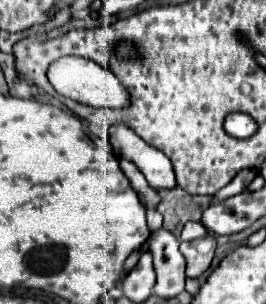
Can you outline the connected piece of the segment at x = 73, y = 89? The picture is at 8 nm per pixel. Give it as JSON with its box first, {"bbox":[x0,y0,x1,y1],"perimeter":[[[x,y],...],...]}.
{"bbox":[48,56,130,110],"perimeter":[[[66,56],[66,58],[56,60],[48,70],[48,80],[60,96],[72,98],[86,106],[106,106],[106,108],[122,110],[130,104],[130,94],[126,92],[122,82],[116,80],[116,76],[112,72],[108,72],[106,68],[102,68],[96,62],[86,60],[86,58]]]}

